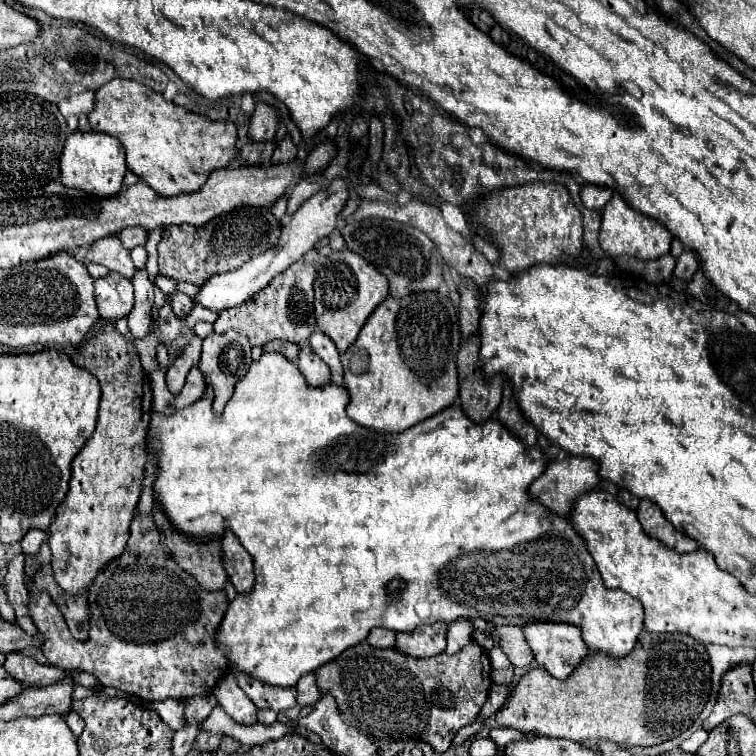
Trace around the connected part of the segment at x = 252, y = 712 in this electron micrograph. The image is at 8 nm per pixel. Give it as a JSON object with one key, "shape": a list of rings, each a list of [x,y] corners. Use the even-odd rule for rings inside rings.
{"shape":[[[228,673],[224,675],[218,685],[214,687],[214,695],[220,703],[220,707],[240,725],[252,725],[256,723],[258,709],[254,703],[244,695],[244,691],[236,685],[236,679]]]}

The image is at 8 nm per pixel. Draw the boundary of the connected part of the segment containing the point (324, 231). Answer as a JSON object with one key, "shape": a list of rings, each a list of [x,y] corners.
{"shape":[[[334,179],[332,187],[320,191],[314,197],[310,197],[308,201],[304,201],[304,205],[284,221],[280,241],[274,249],[268,249],[262,255],[252,257],[250,261],[246,261],[240,269],[236,269],[232,273],[218,273],[216,277],[210,277],[208,281],[204,281],[198,295],[194,297],[194,305],[202,305],[206,309],[220,313],[228,307],[238,307],[240,303],[244,303],[252,293],[264,289],[278,273],[282,273],[286,267],[290,267],[294,261],[298,261],[304,253],[308,253],[308,249],[312,249],[316,245],[316,241],[320,241],[322,237],[328,237],[334,231],[336,217],[342,211],[342,207],[346,205],[346,201],[348,201],[346,183],[342,179]]]}

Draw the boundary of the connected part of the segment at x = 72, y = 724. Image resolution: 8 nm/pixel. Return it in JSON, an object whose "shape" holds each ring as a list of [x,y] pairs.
{"shape":[[[70,711],[70,713],[68,713],[66,723],[68,723],[70,731],[74,733],[74,737],[80,737],[80,733],[82,733],[82,729],[84,729],[84,721],[82,721],[74,711]]]}

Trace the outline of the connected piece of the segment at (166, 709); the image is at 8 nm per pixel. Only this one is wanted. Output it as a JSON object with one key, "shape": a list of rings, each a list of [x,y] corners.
{"shape":[[[160,701],[160,703],[148,703],[150,709],[154,709],[160,719],[174,731],[180,731],[184,727],[184,703],[182,701]]]}

